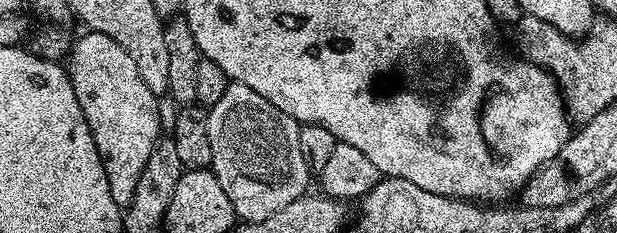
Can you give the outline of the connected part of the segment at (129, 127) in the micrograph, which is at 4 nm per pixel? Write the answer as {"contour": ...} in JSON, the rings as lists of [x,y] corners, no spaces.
{"contour":[[[84,32],[84,35],[73,41],[72,49],[66,59],[68,78],[72,81],[74,96],[78,96],[78,104],[82,108],[82,116],[86,116],[86,124],[90,124],[90,132],[94,136],[94,144],[98,148],[98,156],[106,168],[106,180],[110,184],[110,196],[114,196],[117,207],[127,206],[128,201],[140,183],[142,168],[146,168],[146,160],[150,160],[150,152],[162,137],[160,131],[160,106],[158,96],[146,88],[134,60],[130,60],[126,48],[122,44],[114,44],[110,36]]]}

